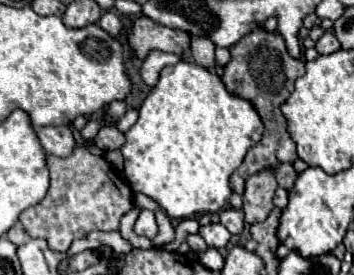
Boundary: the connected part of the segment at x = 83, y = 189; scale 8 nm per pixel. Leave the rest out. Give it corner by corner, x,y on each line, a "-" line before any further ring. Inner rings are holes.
76,148
68,158
46,156
46,166
50,172
48,194
42,202
20,214
20,222
30,238
42,238
50,250
66,252
74,240
88,236
92,230
118,230
122,214
132,208
134,192
128,184
124,186
122,178
102,156
90,154
86,148

